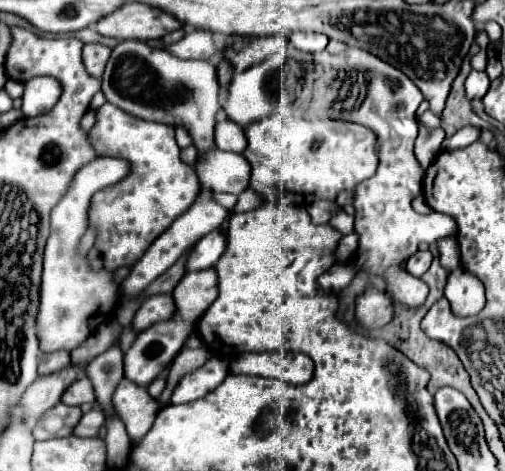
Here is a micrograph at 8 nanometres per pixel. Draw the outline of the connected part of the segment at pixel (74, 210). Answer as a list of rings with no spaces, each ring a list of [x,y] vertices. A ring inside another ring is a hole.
[[[97,157],[83,165],[67,193],[51,211],[51,235],[45,245],[43,259],[43,283],[41,283],[41,305],[39,305],[39,345],[41,353],[57,349],[79,347],[97,325],[111,317],[111,305],[115,305],[113,277],[109,271],[91,271],[87,259],[77,255],[77,243],[87,231],[87,209],[95,191],[115,185],[131,173],[131,163],[119,157]],[[101,309],[101,319],[93,319]]]

